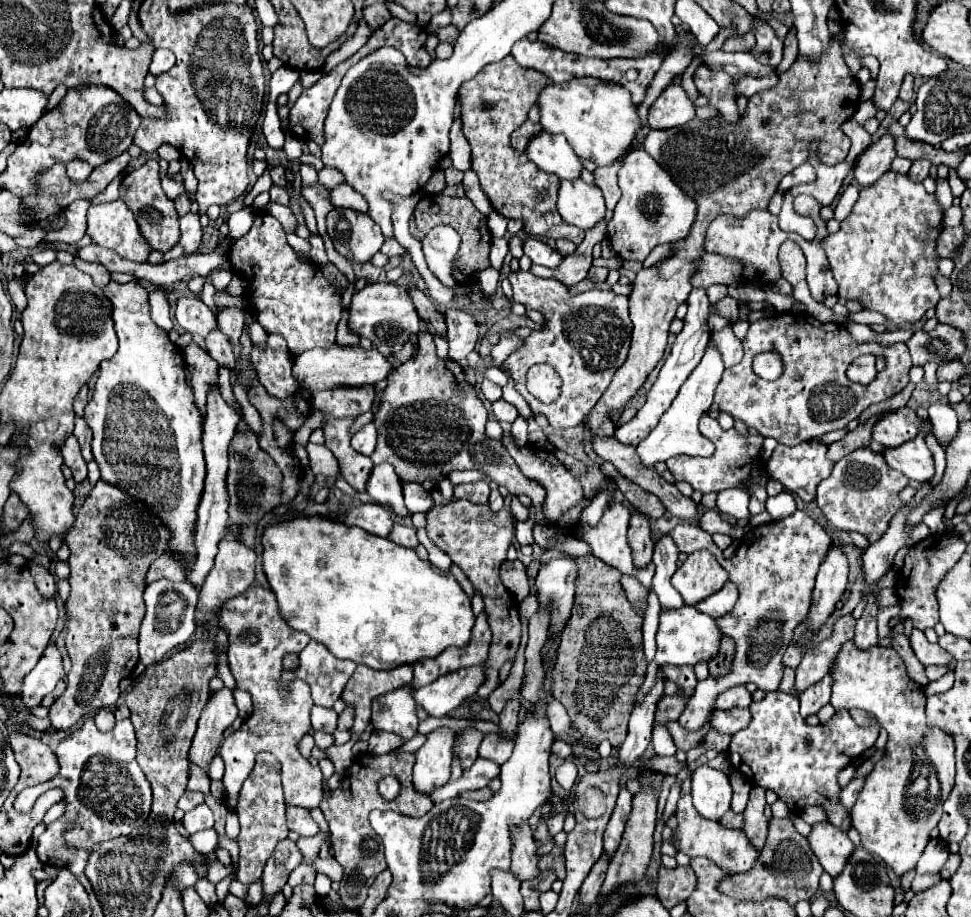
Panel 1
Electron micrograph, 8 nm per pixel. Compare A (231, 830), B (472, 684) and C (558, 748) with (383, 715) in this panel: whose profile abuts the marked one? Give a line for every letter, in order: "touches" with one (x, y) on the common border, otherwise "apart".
A: apart
B: touches (414, 698)
C: apart

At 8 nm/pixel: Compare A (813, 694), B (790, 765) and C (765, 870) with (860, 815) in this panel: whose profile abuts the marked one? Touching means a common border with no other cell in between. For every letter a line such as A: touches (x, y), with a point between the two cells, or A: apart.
A: touches (831, 686)
B: touches (850, 817)
C: apart

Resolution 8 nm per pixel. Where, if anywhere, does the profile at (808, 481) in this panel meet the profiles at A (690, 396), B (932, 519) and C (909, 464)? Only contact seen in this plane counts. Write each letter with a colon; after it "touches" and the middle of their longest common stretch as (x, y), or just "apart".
A: apart
B: apart
C: apart

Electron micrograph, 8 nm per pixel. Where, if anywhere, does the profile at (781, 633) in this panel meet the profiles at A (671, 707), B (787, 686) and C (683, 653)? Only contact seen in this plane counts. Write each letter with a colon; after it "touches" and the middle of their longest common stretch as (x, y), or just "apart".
A: touches (684, 708)
B: touches (782, 677)
C: touches (718, 628)

